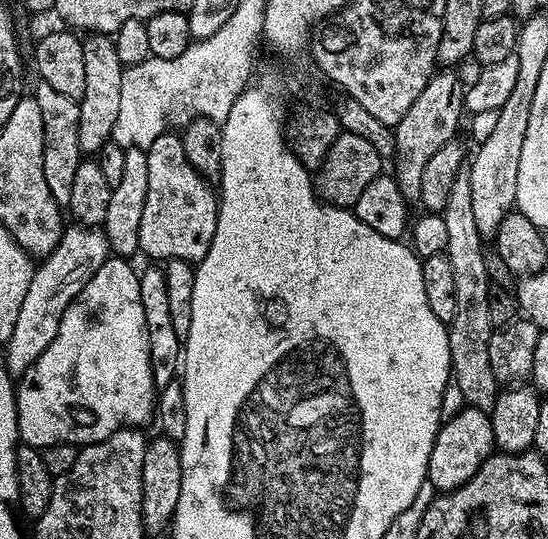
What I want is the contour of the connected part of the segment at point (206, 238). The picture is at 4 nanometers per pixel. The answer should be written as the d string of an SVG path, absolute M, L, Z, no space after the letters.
M178 134L157 137L145 150L149 161L149 193L145 193L145 213L141 213L139 251L152 255L155 261L203 260L217 229L219 201L212 184L189 165Z

